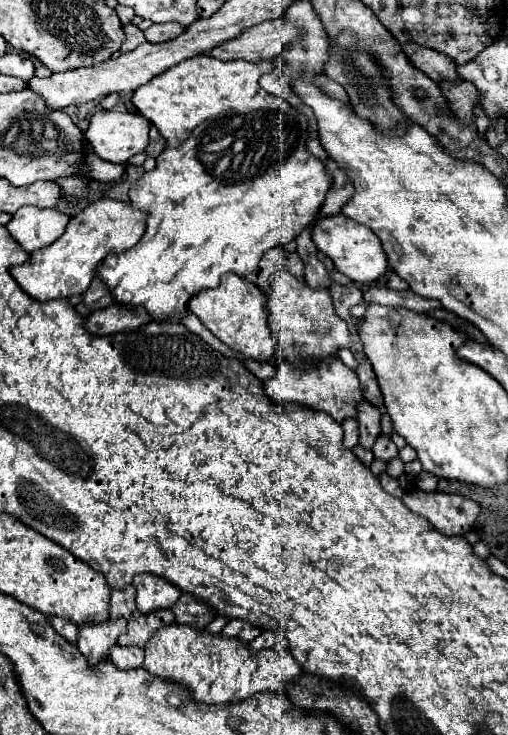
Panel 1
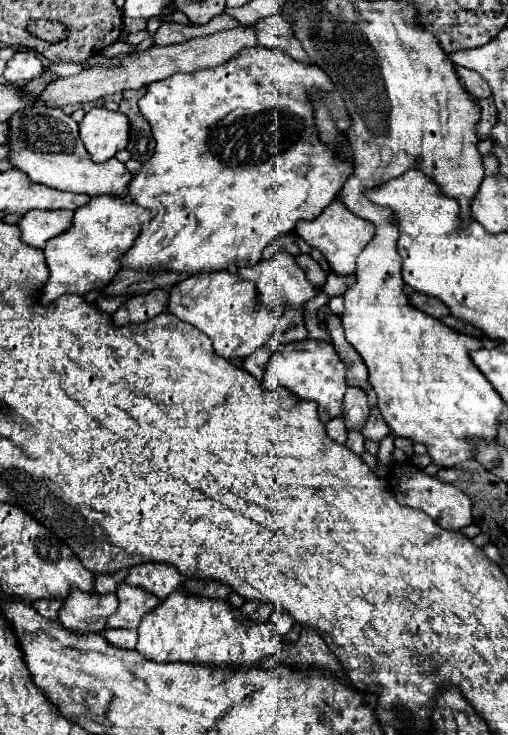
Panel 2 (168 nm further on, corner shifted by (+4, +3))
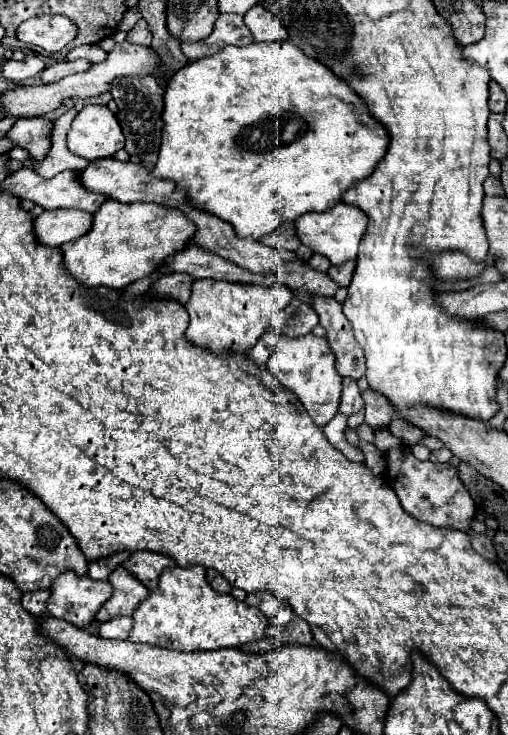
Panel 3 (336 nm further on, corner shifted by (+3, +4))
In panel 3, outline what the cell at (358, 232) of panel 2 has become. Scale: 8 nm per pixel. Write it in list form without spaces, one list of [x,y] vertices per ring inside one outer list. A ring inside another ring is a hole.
[[[338,203],[336,207],[324,211],[324,213],[306,213],[300,219],[296,219],[296,235],[302,241],[302,245],[310,247],[314,253],[324,255],[332,265],[340,265],[346,261],[354,261],[358,255],[358,245],[360,239],[364,237],[364,231],[368,227],[368,217],[364,211]]]

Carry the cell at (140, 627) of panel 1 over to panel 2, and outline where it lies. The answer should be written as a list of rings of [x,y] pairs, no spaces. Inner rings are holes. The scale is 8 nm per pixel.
[[[119,584],[117,586],[117,598],[119,598],[119,608],[115,614],[109,616],[107,628],[131,628],[135,630],[143,618],[145,612],[151,612],[161,600],[153,596],[151,592],[129,586],[129,584]]]

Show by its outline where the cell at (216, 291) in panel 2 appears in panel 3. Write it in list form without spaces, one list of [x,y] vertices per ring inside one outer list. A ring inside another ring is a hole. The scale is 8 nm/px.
[[[196,279],[192,283],[192,295],[186,303],[190,323],[186,337],[204,349],[218,355],[228,353],[248,353],[264,331],[276,331],[276,324],[270,322],[278,311],[282,311],[294,297],[284,283],[274,283],[270,287],[252,283],[230,283],[218,279]]]

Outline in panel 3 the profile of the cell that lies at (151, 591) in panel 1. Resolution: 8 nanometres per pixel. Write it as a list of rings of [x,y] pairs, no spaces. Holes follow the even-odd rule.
[[[138,551],[134,555],[130,555],[128,561],[122,563],[122,567],[132,573],[140,583],[144,583],[150,591],[154,591],[154,587],[158,585],[160,573],[166,567],[174,567],[174,559],[170,559],[168,555],[162,553],[148,553],[148,551]]]

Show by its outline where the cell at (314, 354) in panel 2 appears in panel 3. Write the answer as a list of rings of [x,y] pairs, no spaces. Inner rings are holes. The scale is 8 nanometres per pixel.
[[[312,333],[296,339],[280,337],[266,367],[278,377],[282,387],[290,389],[298,397],[316,425],[324,427],[338,413],[338,403],[342,397],[342,377],[336,371],[336,357],[332,355],[326,339],[320,339]]]

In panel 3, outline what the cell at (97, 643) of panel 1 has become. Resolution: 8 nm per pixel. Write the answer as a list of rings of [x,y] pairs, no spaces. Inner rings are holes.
[[[66,571],[58,575],[50,591],[50,615],[76,627],[86,627],[90,621],[94,621],[102,603],[112,595],[112,585],[108,581],[92,581],[88,575],[78,577],[76,573]]]

